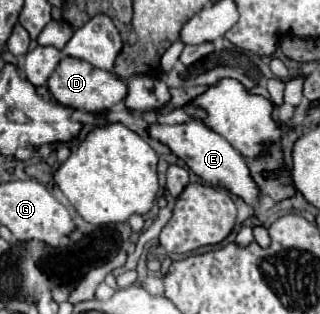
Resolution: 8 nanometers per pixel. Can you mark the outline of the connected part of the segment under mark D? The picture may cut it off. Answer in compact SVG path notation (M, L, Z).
M67 55L59 61L57 69L53 71L53 75L47 81L47 87L57 103L61 103L65 107L73 107L77 111L89 111L89 113L107 111L115 103L123 101L123 97L127 93L125 81L121 81L113 73L97 69L83 59L75 59L75 57L67 57Z

